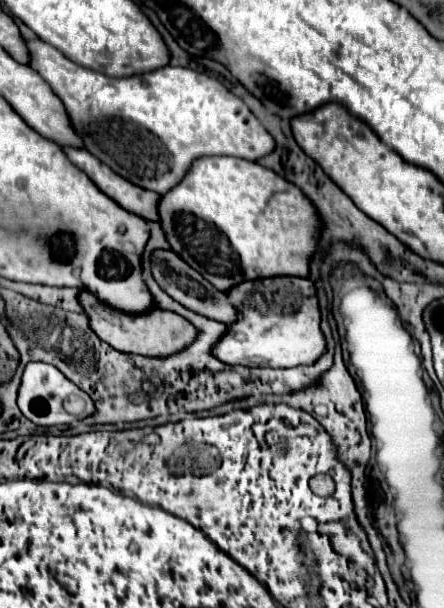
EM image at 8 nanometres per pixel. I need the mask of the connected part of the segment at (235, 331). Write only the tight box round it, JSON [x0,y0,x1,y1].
[211,276,325,368]

